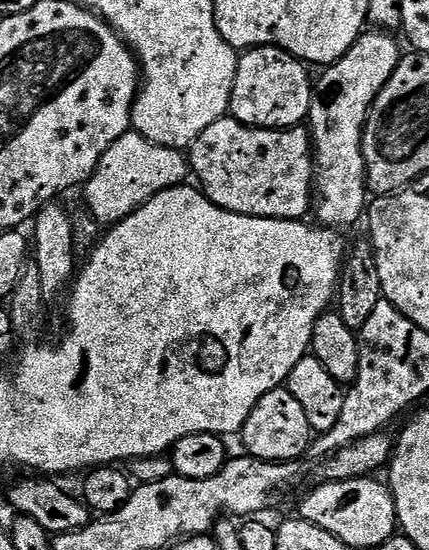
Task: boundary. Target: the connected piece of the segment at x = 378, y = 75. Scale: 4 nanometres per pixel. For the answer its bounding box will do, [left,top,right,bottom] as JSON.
[308,29,400,229]

